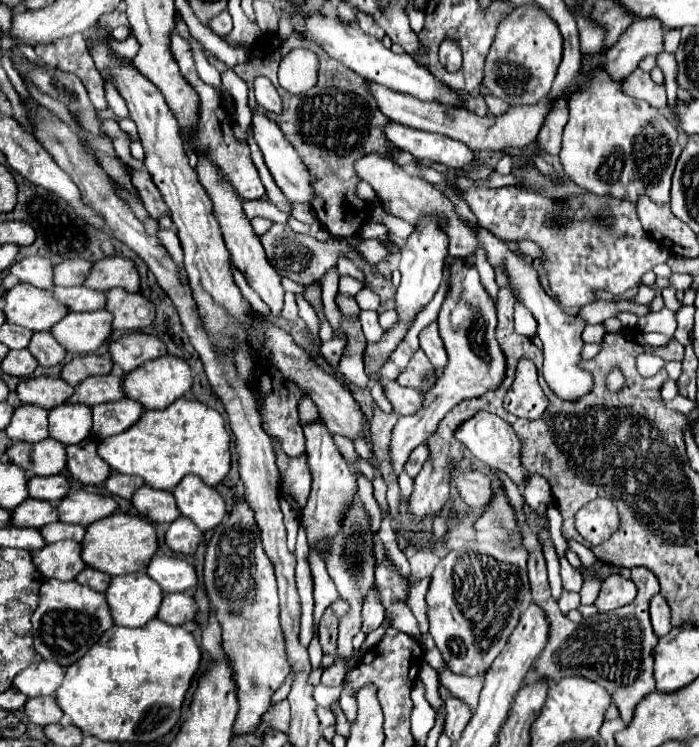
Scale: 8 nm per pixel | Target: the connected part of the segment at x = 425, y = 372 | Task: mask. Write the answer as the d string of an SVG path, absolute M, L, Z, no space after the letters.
M420 349L412 355L412 359L410 359L408 367L402 371L402 375L398 375L400 385L414 387L420 393L426 393L432 387L434 381L436 381L434 367L432 365L422 365L422 351Z

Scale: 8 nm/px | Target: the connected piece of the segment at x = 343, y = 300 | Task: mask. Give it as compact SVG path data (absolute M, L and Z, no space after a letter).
M336 295L336 303L338 303L338 307L342 309L342 313L344 313L346 317L350 317L350 319L360 317L360 307L358 307L358 303L356 303L354 297L348 297L348 295Z

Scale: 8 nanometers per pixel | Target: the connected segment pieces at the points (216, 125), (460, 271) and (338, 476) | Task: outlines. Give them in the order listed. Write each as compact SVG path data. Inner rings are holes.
M176 32L172 34L170 40L170 47L172 47L172 53L174 53L174 59L178 61L180 65L180 71L184 75L184 79L198 91L200 95L200 133L196 135L196 145L204 145L214 163L222 169L222 173L226 175L226 179L236 187L238 195L242 199L260 199L264 195L264 185L260 183L260 177L258 177L258 171L250 159L250 149L248 149L248 143L246 141L238 141L234 137L234 123L232 123L232 117L228 113L228 109L224 107L224 101L222 101L222 95L208 83L204 83L198 73L196 73L196 65L194 65L194 53L190 49L190 43L183 39Z
M450 255L446 257L446 263L450 263L452 267L452 279L446 301L442 303L442 309L438 313L438 327L444 347L448 347L448 365L444 369L444 375L424 395L422 409L416 415L400 417L392 431L390 463L396 475L404 471L410 451L436 431L438 423L452 407L456 407L462 399L494 391L494 387L498 387L498 383L502 383L502 379L506 377L506 357L502 355L502 349L498 347L498 341L494 337L496 309L478 279L476 267L464 265L462 259L452 259Z
M322 421L306 425L304 435L306 435L308 467L310 467L310 473L312 473L312 491L310 491L306 507L302 509L300 521L306 529L308 543L320 543L320 541L326 541L332 535L336 535L342 513L350 505L350 501L356 493L356 479L352 477L348 463L340 455L330 431L326 429L326 425L322 425Z

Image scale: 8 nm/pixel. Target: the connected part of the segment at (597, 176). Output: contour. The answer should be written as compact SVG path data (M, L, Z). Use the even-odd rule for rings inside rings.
M594 71L594 75L590 75L590 83L570 97L570 119L564 127L560 161L564 173L586 191L596 195L626 197L630 201L636 201L638 195L648 195L656 203L668 203L670 179L680 153L682 147L678 143L678 133L668 117L664 117L660 109L650 107L650 103L630 99L622 91L622 83L614 83L606 71Z

